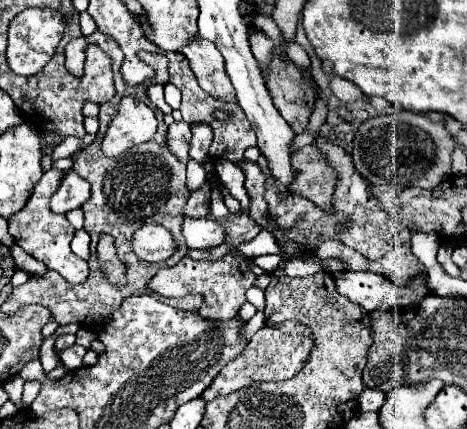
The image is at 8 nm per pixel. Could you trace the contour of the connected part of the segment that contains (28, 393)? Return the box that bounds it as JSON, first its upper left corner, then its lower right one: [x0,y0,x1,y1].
[22,382,41,406]

